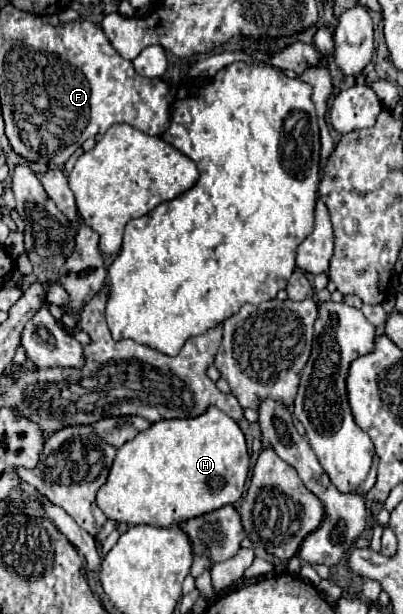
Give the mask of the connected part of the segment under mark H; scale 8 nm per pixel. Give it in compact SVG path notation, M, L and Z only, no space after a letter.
M209 407L205 415L201 417L195 417L195 419L165 419L165 421L159 421L159 423L153 423L147 431L141 431L135 439L127 441L119 451L117 451L117 457L113 461L113 467L109 471L109 477L105 481L105 485L97 491L97 505L99 509L107 515L109 521L115 521L117 525L139 525L139 523L147 523L147 525L153 525L153 527L175 527L179 523L185 523L193 517L201 517L205 513L211 513L211 511L217 511L225 505L235 505L241 497L243 497L243 491L245 491L245 481L247 481L247 473L249 473L249 453L247 453L247 445L245 445L245 437L239 429L239 425L229 417L225 415L221 409L217 407Z

